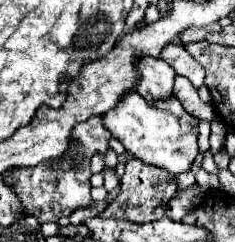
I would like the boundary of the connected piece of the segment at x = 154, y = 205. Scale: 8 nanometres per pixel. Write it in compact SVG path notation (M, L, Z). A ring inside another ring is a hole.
M133 158L125 164L125 174L121 178L121 194L99 216L101 218L123 218L123 220L131 220L135 224L155 222L165 216L165 208L161 206L161 200L173 198L175 192L177 192L177 180L171 172L165 172L163 168L149 166L149 164Z

